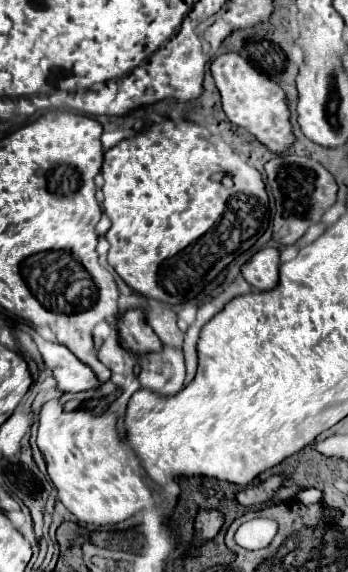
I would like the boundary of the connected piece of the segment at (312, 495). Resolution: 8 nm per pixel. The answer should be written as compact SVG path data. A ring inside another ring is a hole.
M307 488L298 493L296 499L298 502L304 505L310 505L316 502L320 502L323 493L317 488Z

